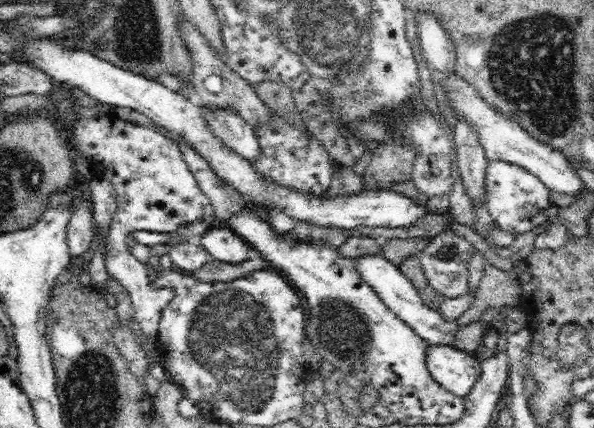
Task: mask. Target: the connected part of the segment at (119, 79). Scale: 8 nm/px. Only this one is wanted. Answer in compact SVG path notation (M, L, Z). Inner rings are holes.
M36 36L28 40L18 38L16 50L21 50L26 55L26 60L32 61L34 66L38 66L44 73L50 75L56 84L80 87L88 97L98 102L136 110L156 125L184 138L182 141L187 142L210 164L214 173L220 177L220 181L240 191L248 203L282 209L282 212L293 218L296 223L309 222L317 226L342 228L356 233L357 229L363 225L388 228L410 227L428 212L427 205L418 204L412 198L390 189L364 188L358 194L334 197L325 195L320 198L313 194L302 194L297 190L278 186L269 178L260 178L250 160L226 149L226 146L212 135L212 131L208 129L204 121L202 106L192 104L188 99L164 87L154 78L147 79L144 75L132 72L130 69L124 70L110 61L96 57L85 48L78 51L66 49L58 43L56 38L48 39L48 36Z

